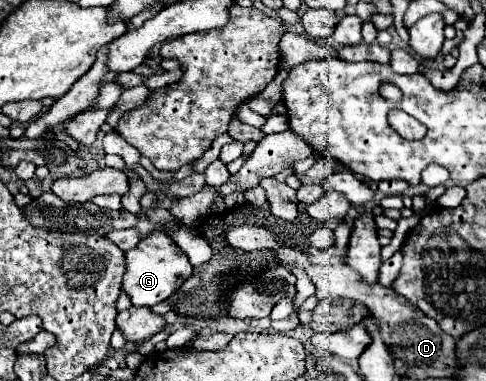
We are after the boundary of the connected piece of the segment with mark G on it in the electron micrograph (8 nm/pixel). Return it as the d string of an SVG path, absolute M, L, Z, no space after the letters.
M151 232L149 236L143 236L135 248L125 252L125 266L123 292L131 298L133 306L153 306L169 298L193 274L187 254L165 232Z

